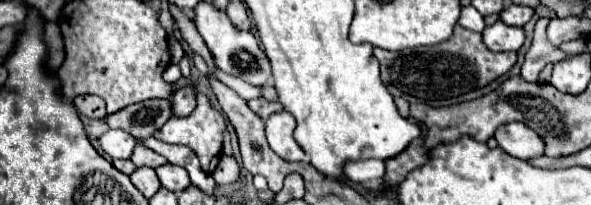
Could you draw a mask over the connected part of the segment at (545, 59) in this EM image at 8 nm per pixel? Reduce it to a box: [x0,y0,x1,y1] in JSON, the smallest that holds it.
[522,19,570,83]

